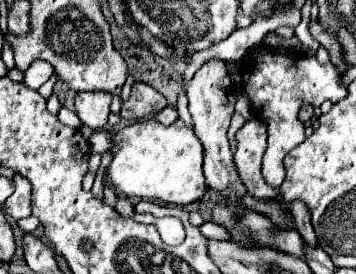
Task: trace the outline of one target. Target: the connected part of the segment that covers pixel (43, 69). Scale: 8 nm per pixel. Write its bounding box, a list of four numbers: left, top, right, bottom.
[24,61,52,89]

